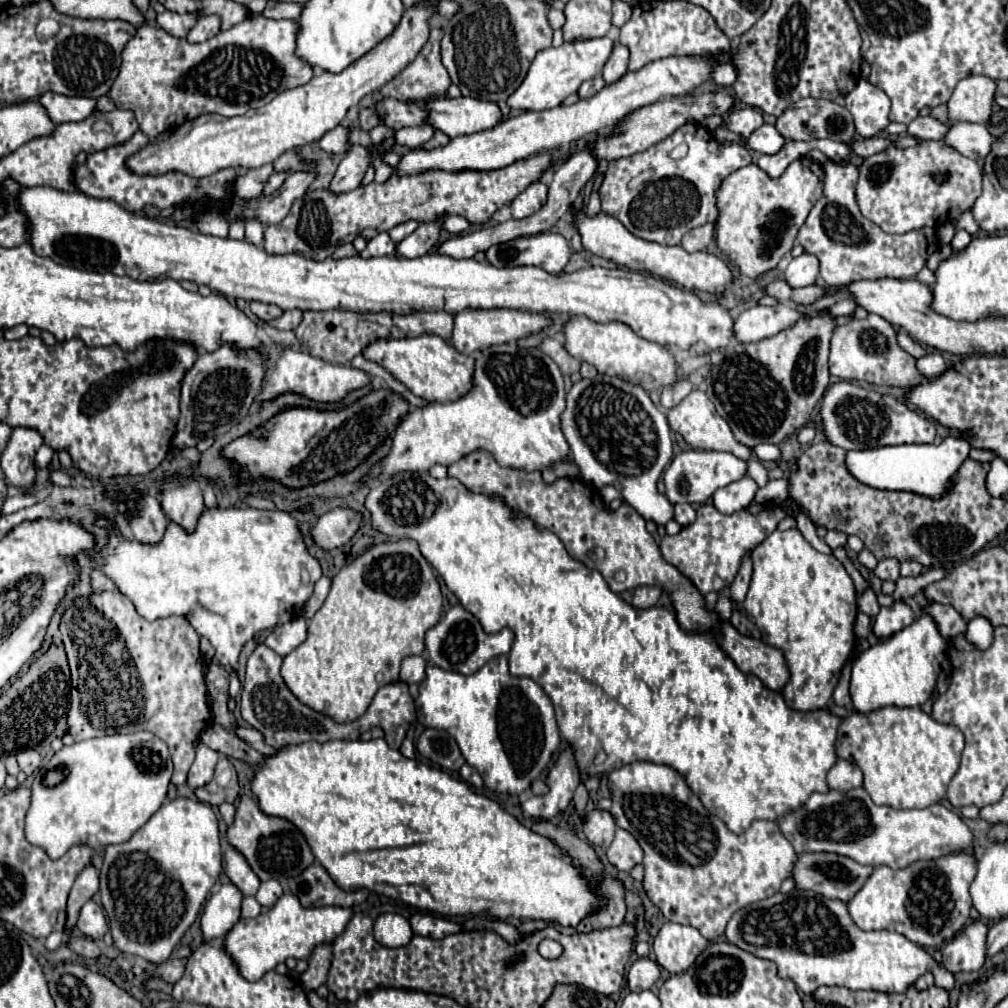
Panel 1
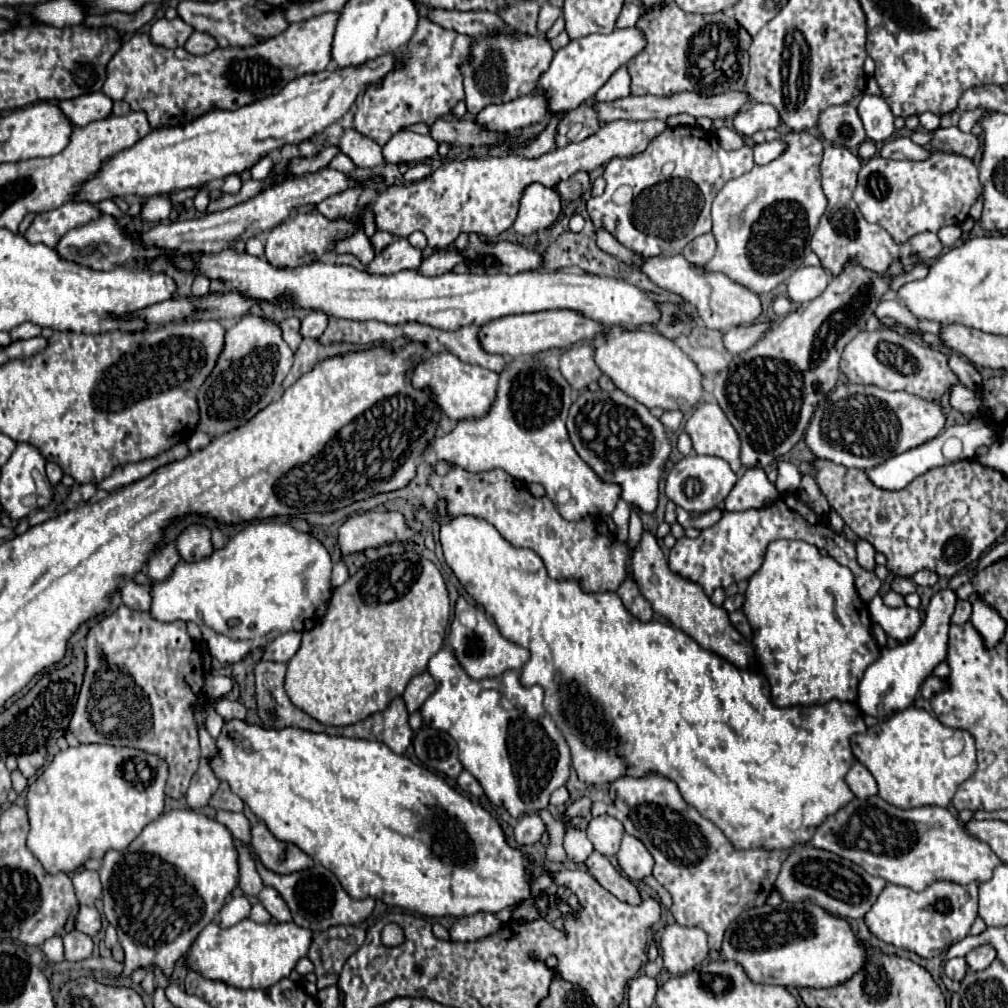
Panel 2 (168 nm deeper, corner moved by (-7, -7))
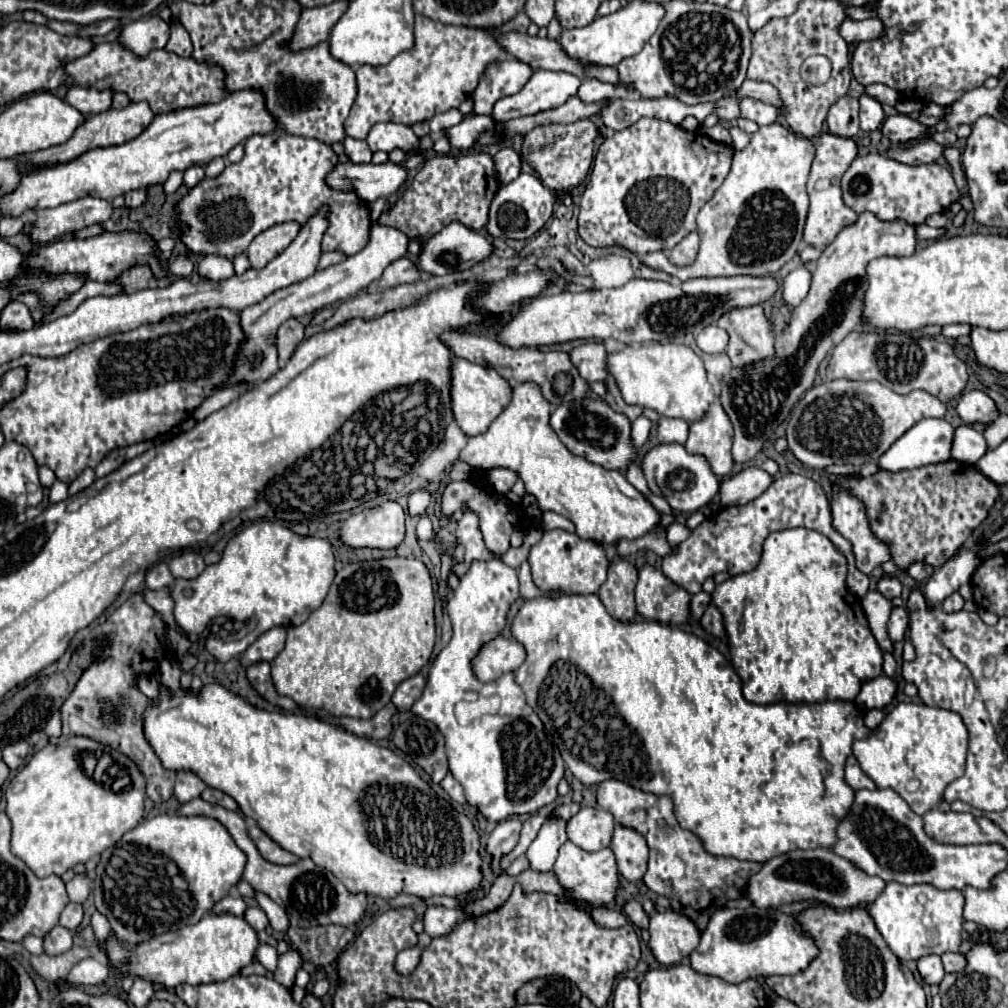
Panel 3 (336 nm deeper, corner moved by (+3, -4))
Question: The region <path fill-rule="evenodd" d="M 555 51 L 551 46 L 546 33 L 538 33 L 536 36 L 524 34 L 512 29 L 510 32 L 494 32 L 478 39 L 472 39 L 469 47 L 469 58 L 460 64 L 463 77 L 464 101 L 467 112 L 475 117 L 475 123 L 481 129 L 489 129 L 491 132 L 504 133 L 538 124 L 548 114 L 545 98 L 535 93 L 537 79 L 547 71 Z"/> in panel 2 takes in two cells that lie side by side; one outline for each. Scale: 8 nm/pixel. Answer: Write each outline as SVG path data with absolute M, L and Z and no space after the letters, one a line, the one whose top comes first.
M512 29L472 39L469 58L460 64L467 112L475 116L484 106L499 105L532 94L537 79L548 70L554 53L546 33L532 36Z
M532 92L499 105L484 106L475 117L481 129L504 133L538 124L548 114L545 98Z

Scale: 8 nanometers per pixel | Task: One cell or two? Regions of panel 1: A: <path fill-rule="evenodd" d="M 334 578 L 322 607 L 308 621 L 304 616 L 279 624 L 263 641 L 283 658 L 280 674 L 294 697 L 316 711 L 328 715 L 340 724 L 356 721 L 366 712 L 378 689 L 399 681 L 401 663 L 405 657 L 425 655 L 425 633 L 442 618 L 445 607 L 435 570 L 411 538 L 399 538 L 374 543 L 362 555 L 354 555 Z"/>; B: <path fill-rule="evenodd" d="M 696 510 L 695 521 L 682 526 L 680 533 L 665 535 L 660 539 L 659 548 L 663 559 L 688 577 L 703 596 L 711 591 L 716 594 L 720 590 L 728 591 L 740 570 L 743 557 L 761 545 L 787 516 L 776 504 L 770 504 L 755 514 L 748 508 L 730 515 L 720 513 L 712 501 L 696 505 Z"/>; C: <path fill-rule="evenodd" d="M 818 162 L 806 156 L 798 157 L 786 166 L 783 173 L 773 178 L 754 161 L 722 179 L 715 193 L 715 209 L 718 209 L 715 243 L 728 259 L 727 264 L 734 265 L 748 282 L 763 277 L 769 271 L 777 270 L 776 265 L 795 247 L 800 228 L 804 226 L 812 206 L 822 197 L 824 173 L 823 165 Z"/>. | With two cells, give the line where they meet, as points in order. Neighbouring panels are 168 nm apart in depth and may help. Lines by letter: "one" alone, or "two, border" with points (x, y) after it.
A: two, border (308, 621), (306, 623), (304, 640), (282, 657)
B: one
C: one

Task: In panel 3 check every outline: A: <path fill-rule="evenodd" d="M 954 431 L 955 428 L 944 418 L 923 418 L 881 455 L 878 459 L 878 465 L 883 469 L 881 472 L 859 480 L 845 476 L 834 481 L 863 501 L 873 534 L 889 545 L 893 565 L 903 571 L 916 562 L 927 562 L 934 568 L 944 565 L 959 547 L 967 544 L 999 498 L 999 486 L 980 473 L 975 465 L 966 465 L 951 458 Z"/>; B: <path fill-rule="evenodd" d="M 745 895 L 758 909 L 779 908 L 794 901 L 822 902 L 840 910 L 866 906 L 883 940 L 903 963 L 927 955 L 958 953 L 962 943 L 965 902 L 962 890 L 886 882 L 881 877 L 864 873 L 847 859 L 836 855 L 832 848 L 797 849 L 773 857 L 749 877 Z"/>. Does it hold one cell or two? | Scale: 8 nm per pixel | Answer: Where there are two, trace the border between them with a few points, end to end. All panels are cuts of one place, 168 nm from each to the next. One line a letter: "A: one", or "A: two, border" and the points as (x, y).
A: two, border (950, 457), (942, 462), (934, 462), (897, 472), (883, 470)
B: two, border (886, 882), (883, 890), (867, 907)

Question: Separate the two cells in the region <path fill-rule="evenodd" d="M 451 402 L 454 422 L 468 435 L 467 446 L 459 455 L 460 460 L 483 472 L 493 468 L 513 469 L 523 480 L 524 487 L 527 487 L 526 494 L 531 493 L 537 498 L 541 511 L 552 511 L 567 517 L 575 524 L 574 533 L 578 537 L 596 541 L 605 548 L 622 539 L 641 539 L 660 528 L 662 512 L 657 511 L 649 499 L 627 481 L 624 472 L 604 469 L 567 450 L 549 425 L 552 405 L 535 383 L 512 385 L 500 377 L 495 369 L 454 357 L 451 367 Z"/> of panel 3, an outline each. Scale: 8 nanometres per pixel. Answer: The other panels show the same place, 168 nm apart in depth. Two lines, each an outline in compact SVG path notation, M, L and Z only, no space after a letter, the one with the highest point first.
M454 357L451 367L451 402L454 422L468 436L488 431L495 418L511 404L512 384L495 369Z
M531 382L512 385L511 404L495 418L487 432L468 436L467 446L460 452L460 460L483 472L493 468L513 469L523 480L524 487L527 487L526 494L531 493L530 495L537 498L542 512L552 511L567 517L575 524L574 533L578 537L596 541L604 548L622 539L641 539L647 533L660 528L662 512L657 511L649 499L627 481L624 472L604 469L567 450L549 425L552 412L552 405L543 397L538 385Z

